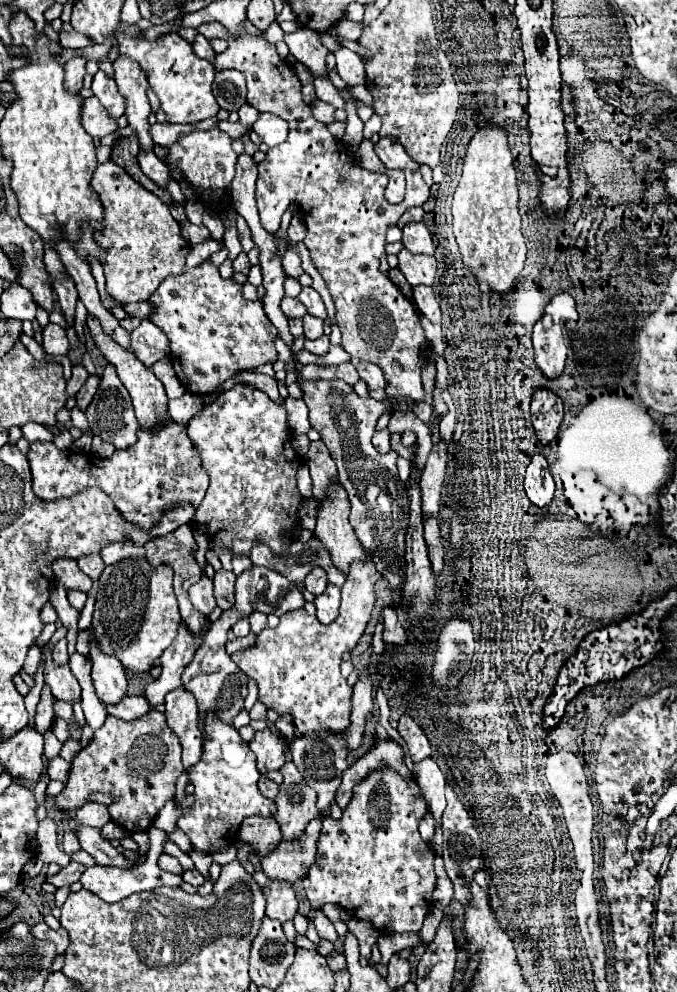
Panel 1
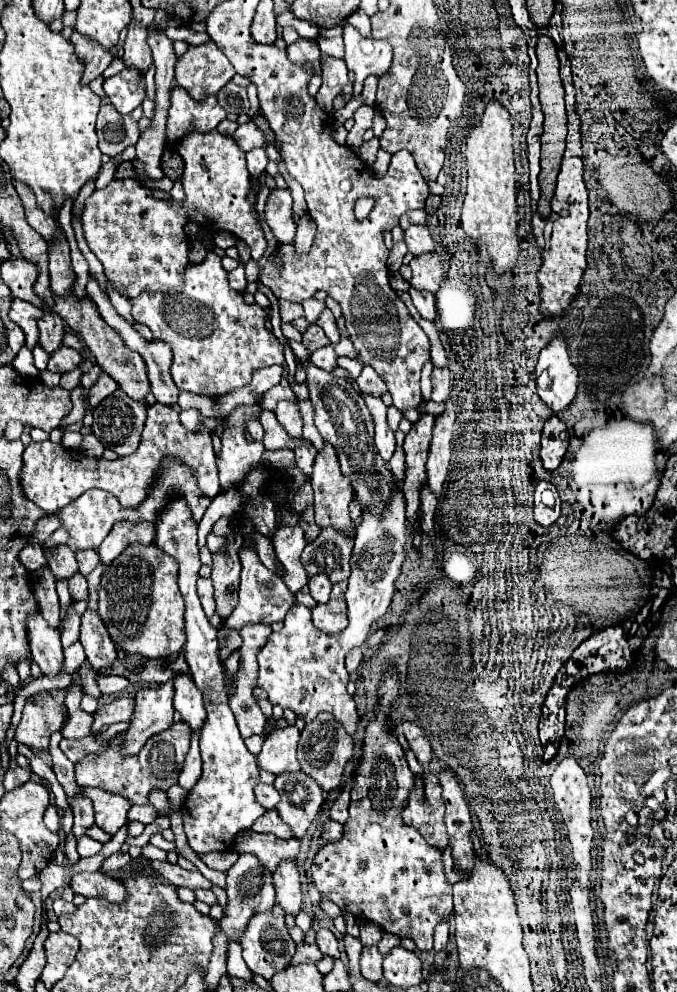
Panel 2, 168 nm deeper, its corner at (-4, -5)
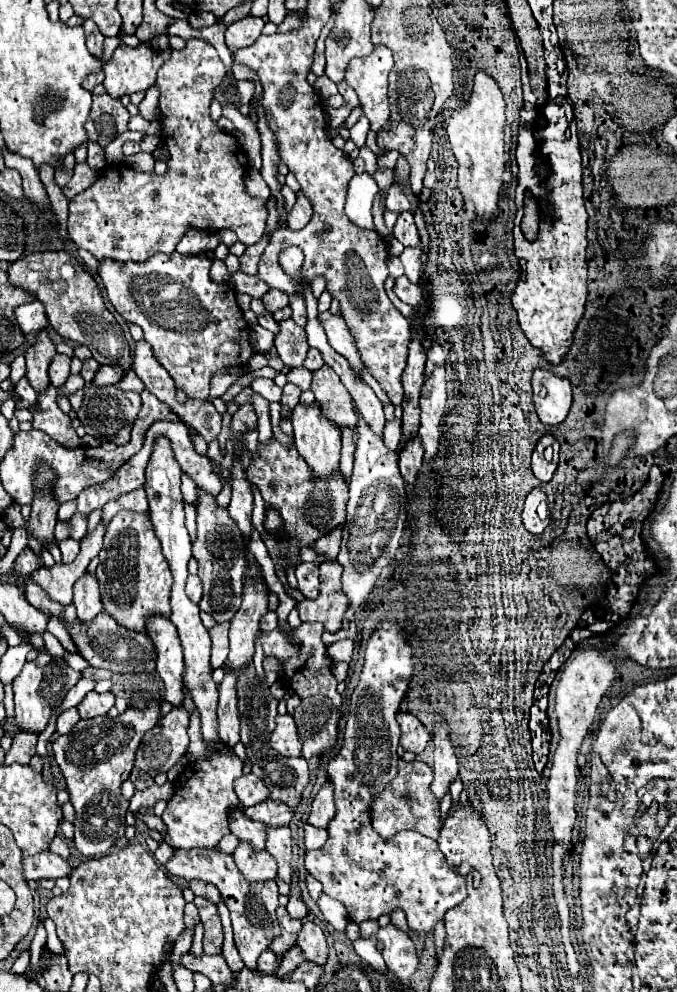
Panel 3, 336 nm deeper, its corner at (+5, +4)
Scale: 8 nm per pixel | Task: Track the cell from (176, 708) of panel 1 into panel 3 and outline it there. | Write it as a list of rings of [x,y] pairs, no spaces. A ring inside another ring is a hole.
[[[150,616],[146,624],[146,636],[152,640],[152,644],[156,644],[156,672],[166,686],[166,700],[172,706],[180,706],[184,698],[184,660],[176,636],[176,626],[170,622],[170,618]]]

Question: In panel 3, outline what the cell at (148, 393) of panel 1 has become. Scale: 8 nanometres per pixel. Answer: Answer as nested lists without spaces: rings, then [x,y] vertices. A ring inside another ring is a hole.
[[[64,250],[56,252],[36,252],[28,254],[8,268],[10,282],[26,292],[32,292],[44,306],[46,316],[52,328],[62,336],[78,344],[86,344],[92,352],[92,358],[98,364],[118,364],[124,370],[130,370],[130,346],[128,340],[116,322],[116,318],[104,306],[102,292],[94,278]]]

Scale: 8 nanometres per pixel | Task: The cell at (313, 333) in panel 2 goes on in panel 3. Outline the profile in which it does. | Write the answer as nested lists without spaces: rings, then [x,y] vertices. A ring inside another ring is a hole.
[[[292,318],[280,322],[280,332],[274,336],[274,346],[286,366],[296,368],[304,364],[308,352],[306,332]]]

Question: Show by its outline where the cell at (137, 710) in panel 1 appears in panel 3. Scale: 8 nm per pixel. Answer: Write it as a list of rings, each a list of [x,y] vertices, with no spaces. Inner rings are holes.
[[[88,692],[76,708],[78,708],[78,714],[86,720],[86,718],[96,718],[96,716],[108,714],[108,710],[112,706],[114,706],[114,694],[112,692],[106,692],[106,694]]]

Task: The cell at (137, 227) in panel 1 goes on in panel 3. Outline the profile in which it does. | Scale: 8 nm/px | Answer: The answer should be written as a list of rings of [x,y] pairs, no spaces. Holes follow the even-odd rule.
[[[186,40],[184,50],[172,50],[172,58],[158,70],[156,88],[160,90],[160,124],[164,128],[164,140],[170,140],[170,160],[168,170],[162,175],[136,172],[130,166],[114,164],[108,166],[102,174],[96,178],[92,188],[80,192],[76,198],[68,204],[68,236],[78,248],[84,248],[92,252],[98,260],[112,258],[118,262],[144,262],[154,252],[172,254],[180,238],[190,230],[222,230],[228,228],[236,232],[238,240],[246,246],[252,246],[262,240],[268,208],[266,200],[252,198],[246,192],[244,176],[248,170],[248,160],[238,144],[238,140],[232,134],[222,132],[210,118],[210,102],[214,98],[214,88],[222,82],[226,76],[226,68],[222,60],[218,58],[218,52],[214,46],[210,46],[204,40]]]

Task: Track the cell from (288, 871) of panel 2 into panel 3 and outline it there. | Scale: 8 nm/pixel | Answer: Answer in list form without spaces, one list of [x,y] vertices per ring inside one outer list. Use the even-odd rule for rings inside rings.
[[[268,826],[268,832],[266,832],[266,850],[278,862],[278,876],[284,882],[291,884],[292,836],[290,828],[288,826],[280,826],[280,828]]]

